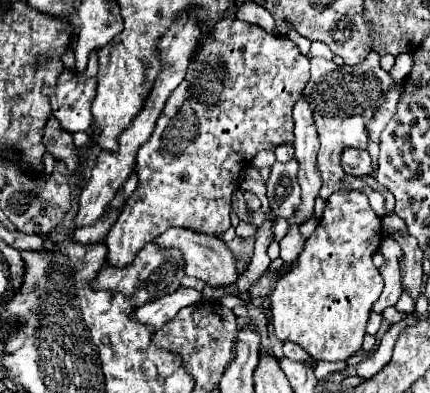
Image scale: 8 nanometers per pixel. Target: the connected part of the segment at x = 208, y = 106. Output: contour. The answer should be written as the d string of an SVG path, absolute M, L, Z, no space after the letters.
M221 19L215 25L213 35L199 49L197 59L189 63L181 85L167 99L151 139L137 153L135 173L139 183L105 241L109 249L107 265L117 269L127 267L135 259L137 251L169 227L185 227L197 233L221 237L229 229L231 193L235 193L241 181L243 167L239 165L247 165L257 151L273 151L283 143L293 143L291 109L307 81L309 59L291 39L271 35L241 19Z

